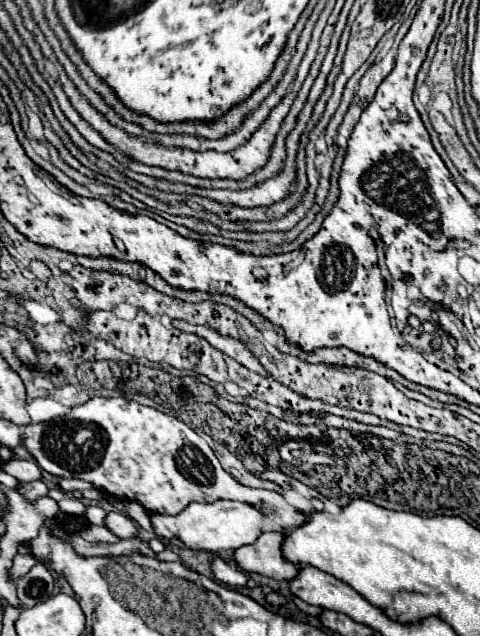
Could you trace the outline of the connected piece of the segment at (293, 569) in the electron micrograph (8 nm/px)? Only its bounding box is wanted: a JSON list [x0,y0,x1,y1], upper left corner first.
[235,530,305,580]

